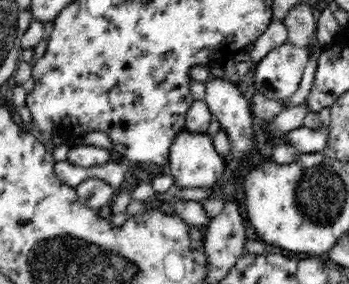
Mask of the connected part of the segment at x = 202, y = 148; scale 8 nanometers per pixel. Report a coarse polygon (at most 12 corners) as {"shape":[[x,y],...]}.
{"shape":[[184,129],[169,166],[180,189],[210,189],[226,167],[208,134]]}

